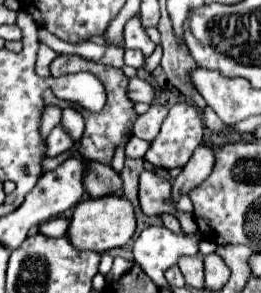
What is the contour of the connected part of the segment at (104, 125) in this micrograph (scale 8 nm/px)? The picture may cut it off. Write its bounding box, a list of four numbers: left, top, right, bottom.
[51,54,137,164]

